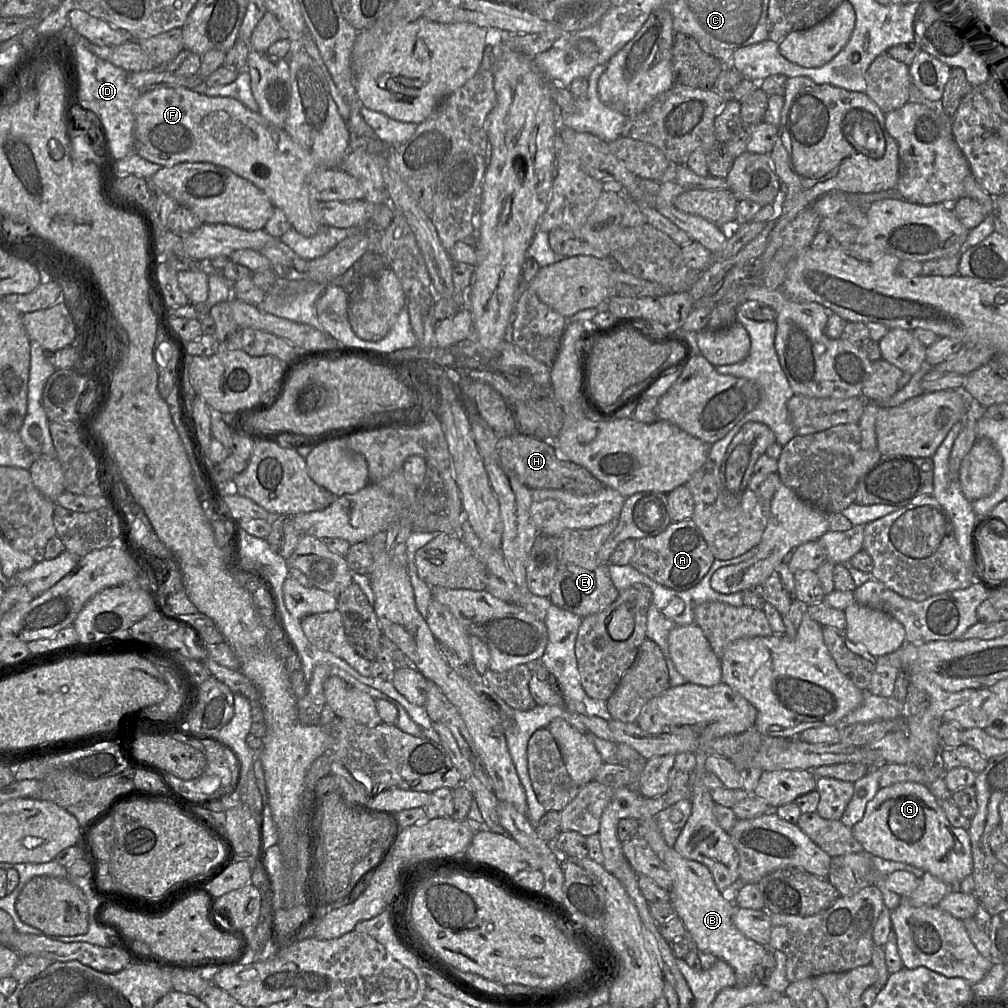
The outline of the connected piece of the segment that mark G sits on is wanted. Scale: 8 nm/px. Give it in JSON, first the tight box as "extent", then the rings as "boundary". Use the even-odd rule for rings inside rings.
{"extent":[851,782,973,888],"boundary":[[[902,782],[881,787],[874,798],[867,803],[863,818],[851,830],[868,854],[917,867],[953,888],[958,888],[972,873],[973,859],[968,830],[951,825],[927,785]]]}

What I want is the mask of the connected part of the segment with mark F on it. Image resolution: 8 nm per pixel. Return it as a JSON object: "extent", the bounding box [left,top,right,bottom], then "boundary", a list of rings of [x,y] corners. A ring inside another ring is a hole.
{"extent":[132,87,326,236],"boundary":[[[163,87],[143,93],[132,111],[135,117],[134,152],[145,160],[161,167],[183,162],[206,162],[225,167],[260,189],[275,208],[285,213],[291,227],[300,234],[313,236],[326,227],[321,221],[321,202],[309,184],[310,174],[321,166],[285,129],[272,125],[260,113],[249,110],[236,99],[211,97],[187,87]]]}

